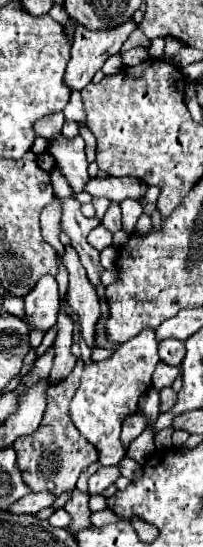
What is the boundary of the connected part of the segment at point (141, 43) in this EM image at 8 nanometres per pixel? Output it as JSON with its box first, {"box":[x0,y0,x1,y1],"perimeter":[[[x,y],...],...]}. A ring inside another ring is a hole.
{"box":[122,29,150,53],"perimeter":[[[134,29],[134,31],[130,33],[130,37],[126,39],[126,43],[122,45],[122,53],[128,51],[128,49],[132,49],[132,47],[144,47],[146,51],[150,49],[150,47],[148,47],[148,37],[144,37],[144,33],[142,33],[140,29]]]}

